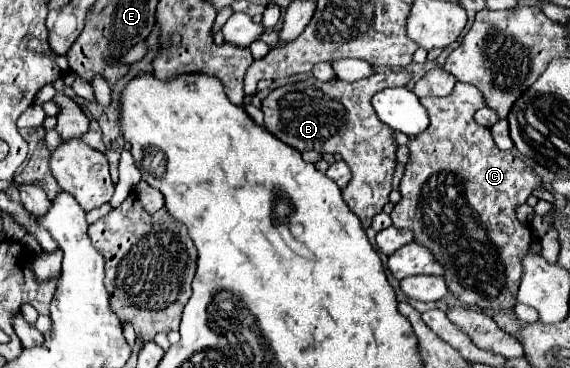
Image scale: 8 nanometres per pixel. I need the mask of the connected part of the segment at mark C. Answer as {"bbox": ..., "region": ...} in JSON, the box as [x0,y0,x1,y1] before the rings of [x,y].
{"bbox":[391,82,541,310],"region":[[[457,82],[453,94],[445,98],[423,98],[421,104],[429,110],[431,124],[409,142],[411,160],[405,166],[405,176],[399,186],[403,198],[391,212],[393,226],[413,230],[415,242],[431,250],[445,268],[449,292],[463,304],[483,310],[513,308],[521,280],[521,254],[531,244],[531,230],[517,220],[515,208],[525,204],[535,188],[541,188],[541,176],[509,150],[499,150],[491,130],[473,120],[473,114],[485,106],[481,102],[481,92],[475,90],[475,86]]]}

